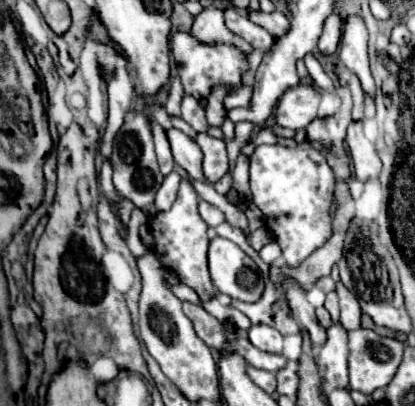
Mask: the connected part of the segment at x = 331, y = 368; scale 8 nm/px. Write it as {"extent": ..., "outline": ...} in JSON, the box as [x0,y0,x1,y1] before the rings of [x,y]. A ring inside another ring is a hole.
{"extent":[316,324,348,388],"outline":[[[340,324],[328,328],[328,340],[320,348],[316,364],[328,388],[348,388],[348,338]]]}

